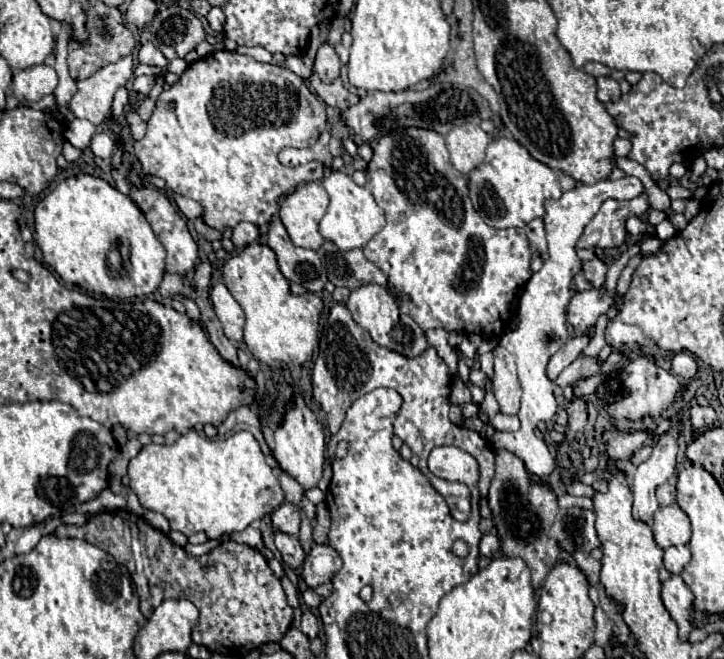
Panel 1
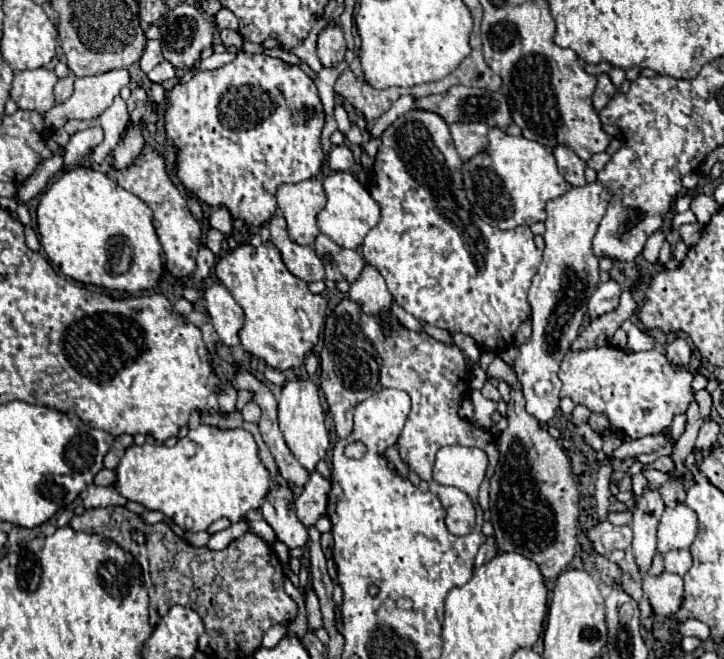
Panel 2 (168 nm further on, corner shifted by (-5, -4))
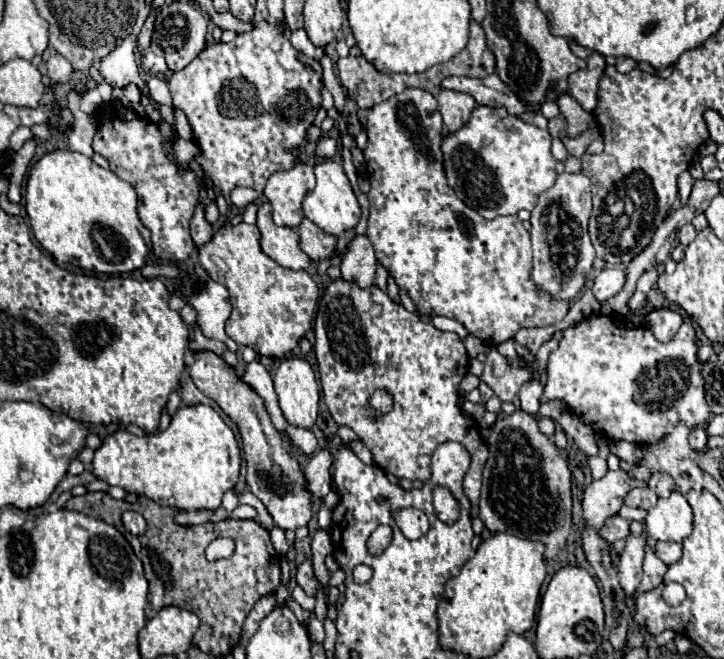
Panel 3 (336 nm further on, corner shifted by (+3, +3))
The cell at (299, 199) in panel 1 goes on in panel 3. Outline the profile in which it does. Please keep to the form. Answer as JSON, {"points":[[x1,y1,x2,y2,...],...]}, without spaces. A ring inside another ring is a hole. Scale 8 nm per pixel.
{"points":[[298,162,292,170,274,172,264,188,264,196,274,208,274,222,286,228,298,228,304,220,302,200,314,190,314,170]]}

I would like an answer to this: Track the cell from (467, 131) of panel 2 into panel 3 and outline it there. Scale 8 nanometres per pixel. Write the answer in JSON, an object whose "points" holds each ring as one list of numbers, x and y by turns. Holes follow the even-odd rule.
{"points":[[438,90,436,94,440,114,444,118,446,134,454,134,466,120,470,120,470,112,476,108,476,102,468,94,450,92,450,90]]}

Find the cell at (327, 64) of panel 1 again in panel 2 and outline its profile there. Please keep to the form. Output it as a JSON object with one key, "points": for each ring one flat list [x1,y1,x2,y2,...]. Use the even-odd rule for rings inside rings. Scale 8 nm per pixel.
{"points":[[330,21,318,35,318,59,324,67,332,67,334,63,342,61,346,53,346,41,340,25]]}

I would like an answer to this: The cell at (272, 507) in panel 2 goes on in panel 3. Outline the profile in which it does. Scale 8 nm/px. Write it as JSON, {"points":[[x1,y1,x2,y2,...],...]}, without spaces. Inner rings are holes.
{"points":[[212,352,194,354,194,364,186,366,186,370,192,376,194,384,240,426,248,488,256,498,262,500,274,524,280,530,296,530,300,526,306,526,312,518,312,494,304,490,304,474,298,462,290,456,290,444,286,444,272,426,270,416,264,408,264,400,248,384,240,382,236,372]]}

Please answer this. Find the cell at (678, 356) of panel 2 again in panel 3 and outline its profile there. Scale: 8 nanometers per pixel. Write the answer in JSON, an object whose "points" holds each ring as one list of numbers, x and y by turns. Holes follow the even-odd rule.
{"points":[[654,310,646,316,646,324,654,332,656,340,666,344,676,336,676,332,682,324,682,316,678,312,670,312,670,310]]}

